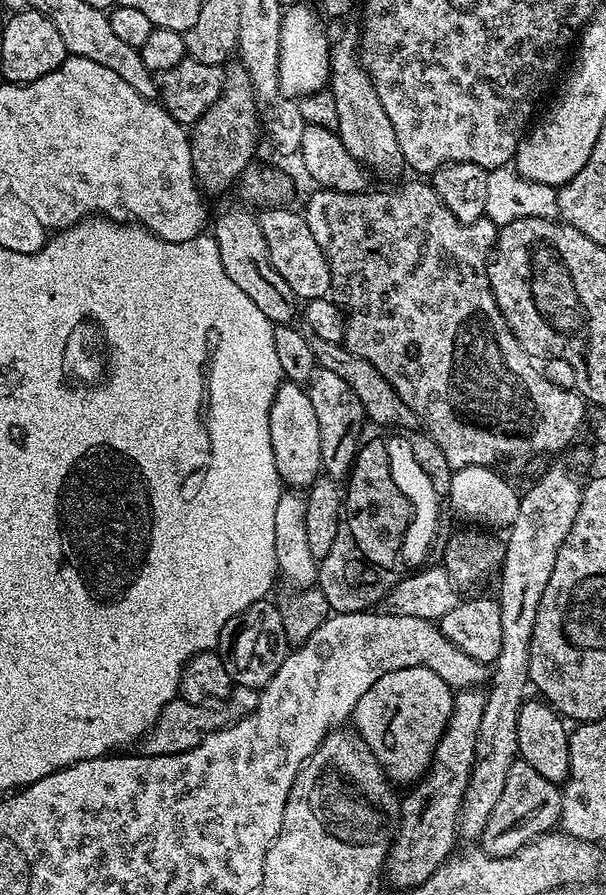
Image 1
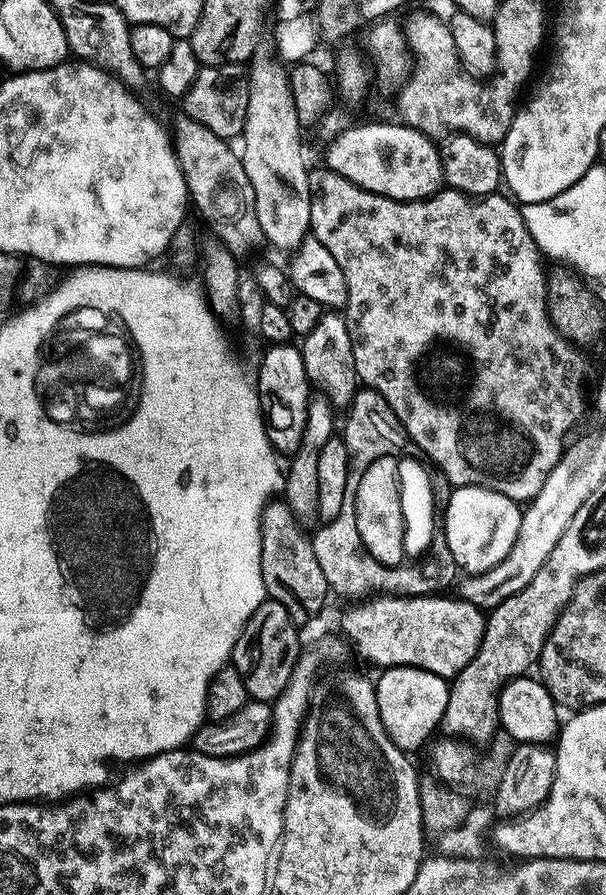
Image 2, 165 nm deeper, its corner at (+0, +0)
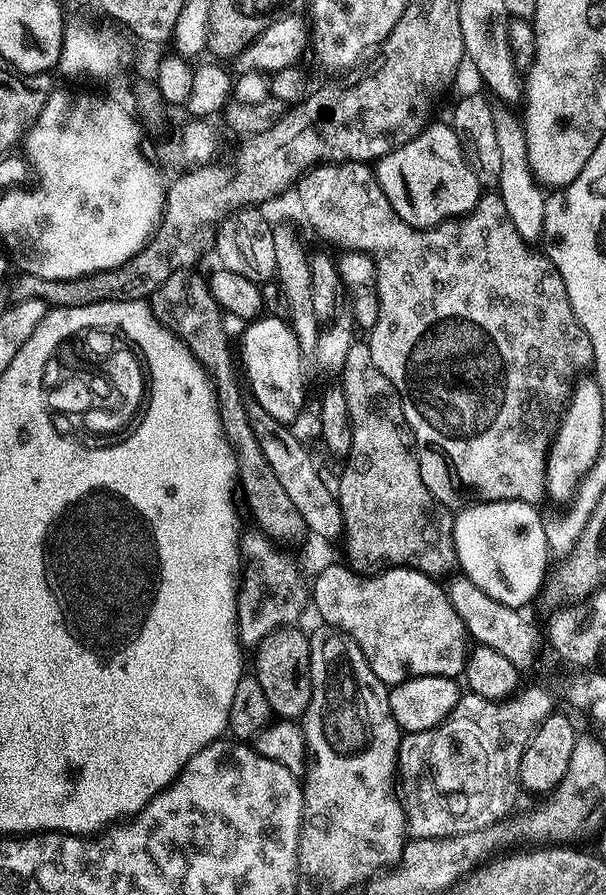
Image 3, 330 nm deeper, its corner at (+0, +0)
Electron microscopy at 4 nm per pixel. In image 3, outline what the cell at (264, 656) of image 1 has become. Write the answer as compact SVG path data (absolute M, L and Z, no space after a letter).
M289 626L271 632L255 645L256 668L254 675L262 682L262 690L270 701L273 713L280 718L300 718L308 709L312 697L312 679L310 678L309 637L299 632L299 627Z

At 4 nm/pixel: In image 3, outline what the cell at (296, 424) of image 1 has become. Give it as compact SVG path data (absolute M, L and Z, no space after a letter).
M264 314L245 328L248 329L240 340L240 350L238 346L238 360L242 365L243 375L244 372L248 375L248 384L252 387L251 399L256 400L258 406L262 406L266 414L270 414L270 418L278 418L278 422L289 426L295 425L295 420L304 408L306 356L291 324L287 320Z

